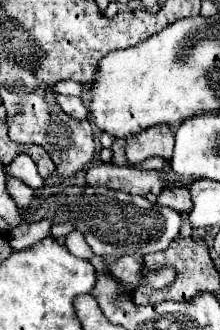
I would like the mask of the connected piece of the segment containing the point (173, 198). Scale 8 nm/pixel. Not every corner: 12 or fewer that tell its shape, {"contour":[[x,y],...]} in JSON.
{"contour":[[168,186],[158,194],[160,206],[176,210],[190,208],[184,186]]}

